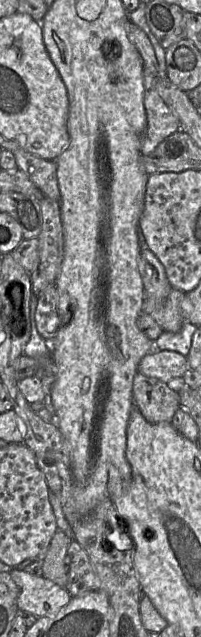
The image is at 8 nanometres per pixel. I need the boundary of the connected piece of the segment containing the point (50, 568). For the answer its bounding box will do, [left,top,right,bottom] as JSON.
[42,529,72,587]

